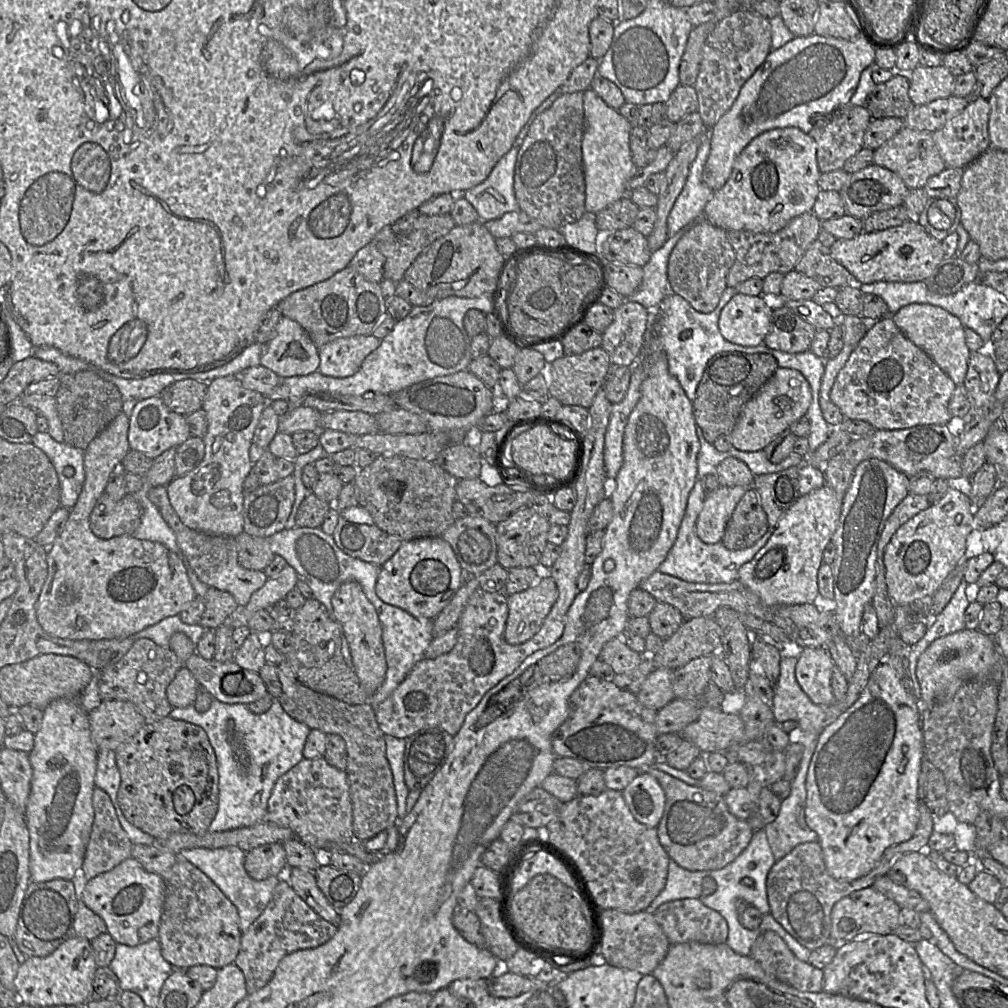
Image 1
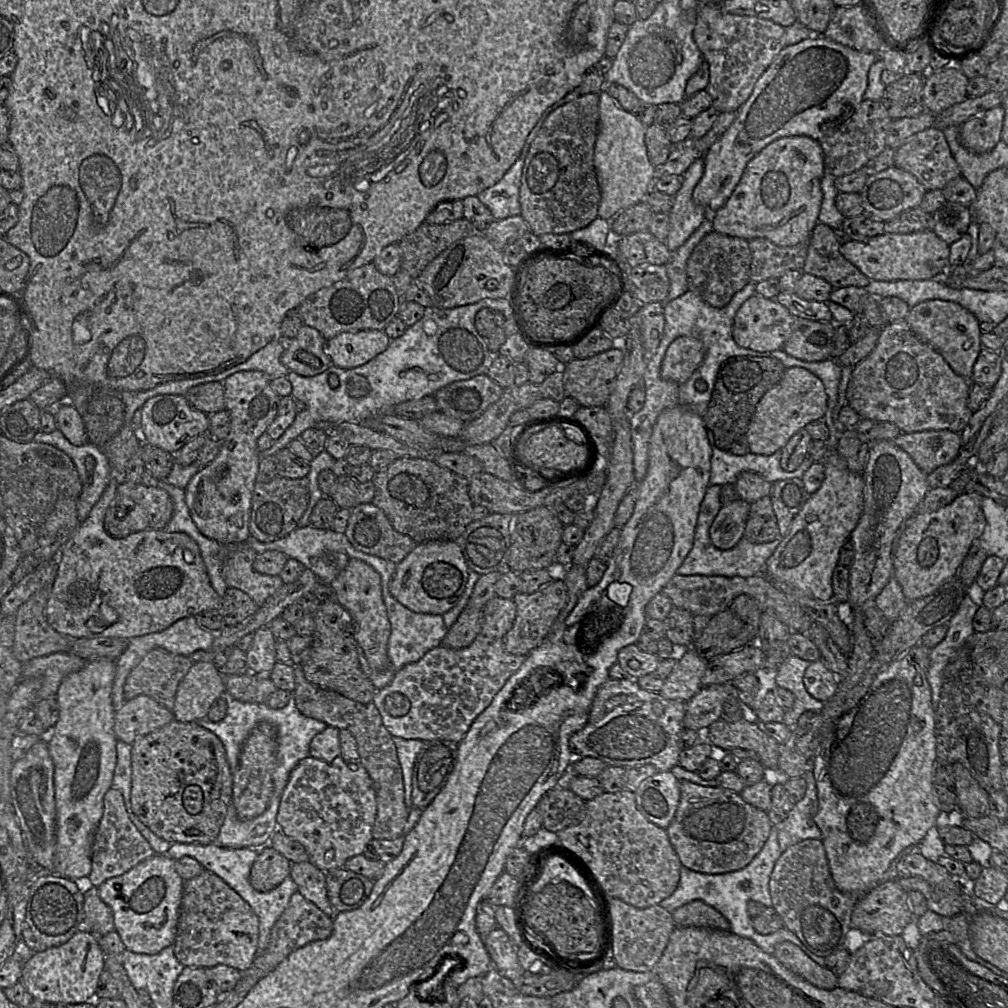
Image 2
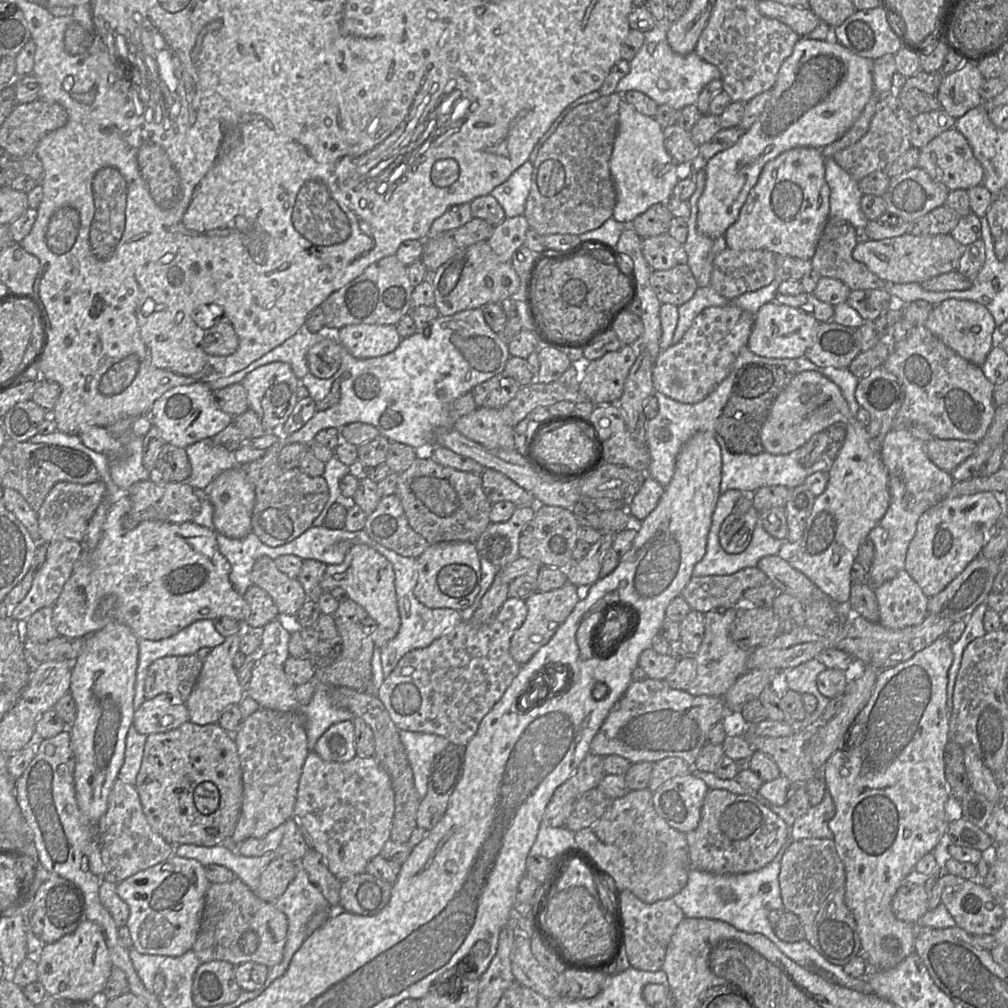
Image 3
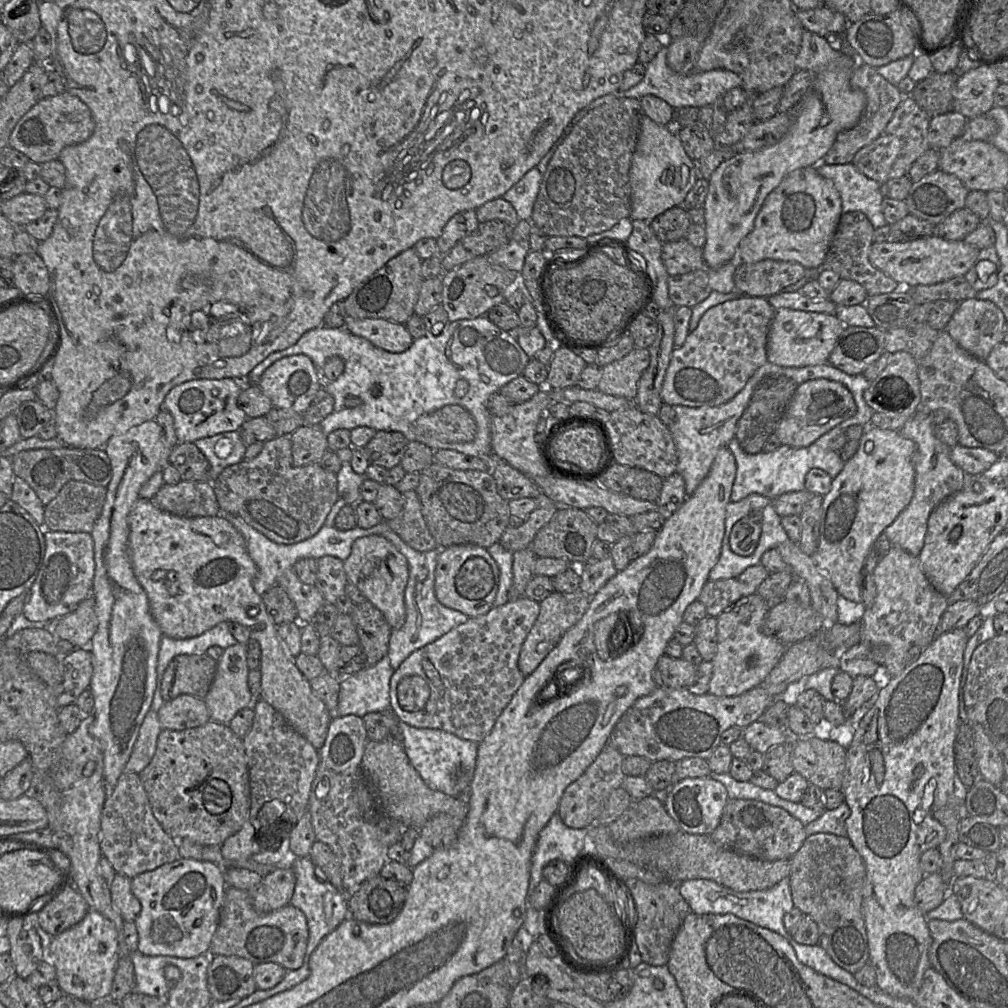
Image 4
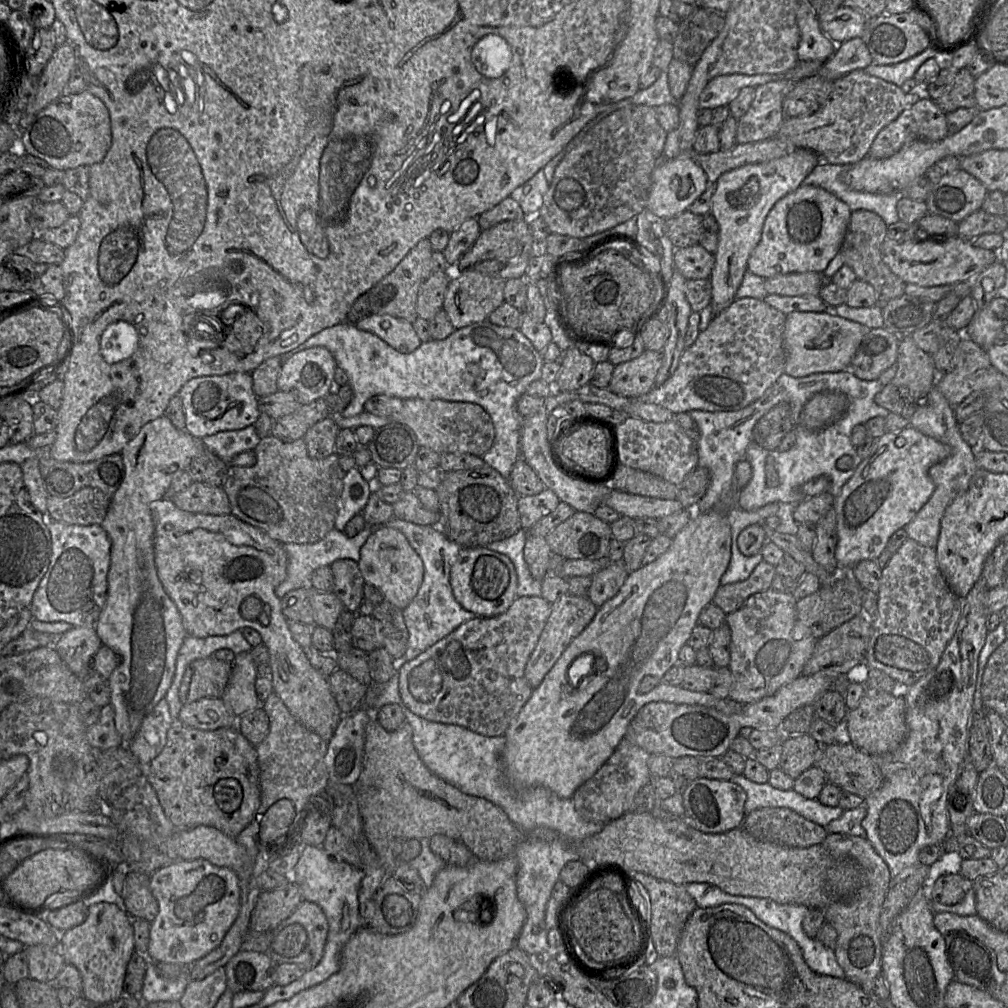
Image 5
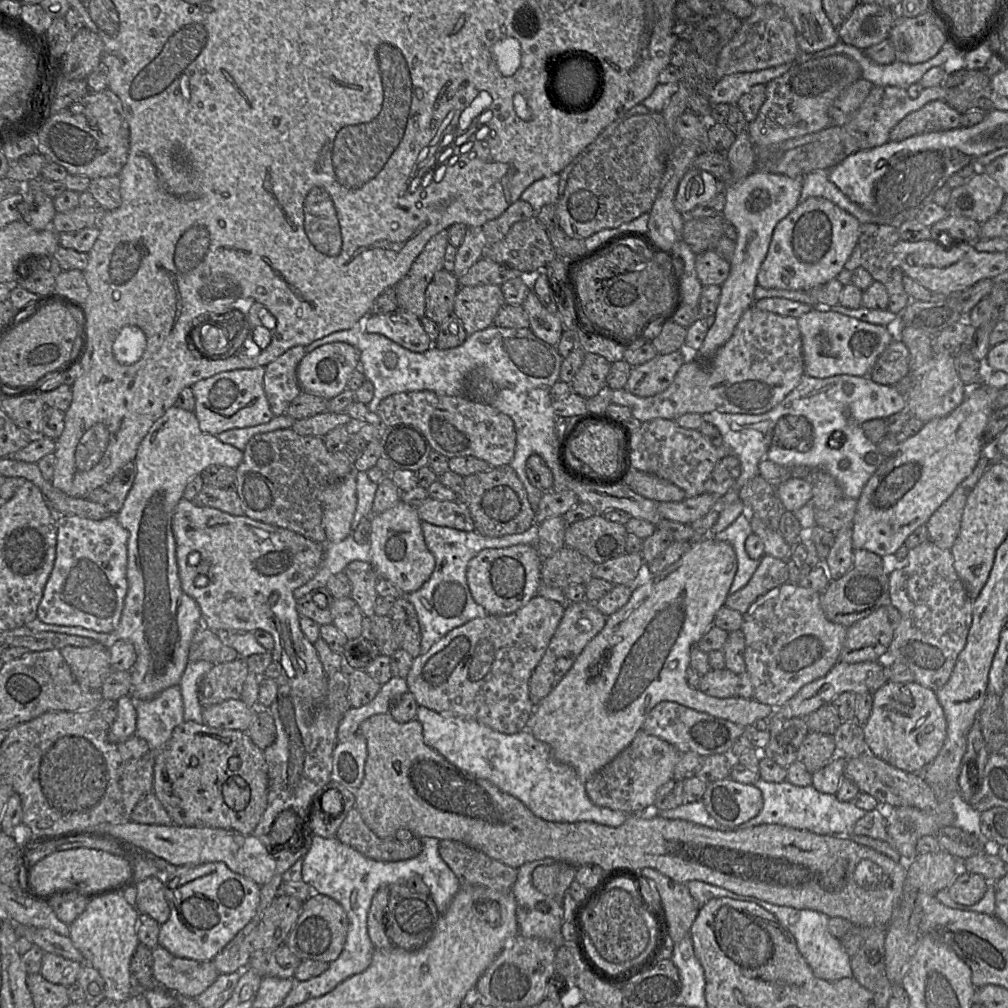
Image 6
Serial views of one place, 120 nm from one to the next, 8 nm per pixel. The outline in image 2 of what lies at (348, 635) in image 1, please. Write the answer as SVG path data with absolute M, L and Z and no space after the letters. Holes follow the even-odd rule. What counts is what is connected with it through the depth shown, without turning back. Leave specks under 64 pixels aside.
M350 559L346 567L330 586L336 593L337 602L348 612L354 622L354 638L373 671L381 672L388 666L387 645L391 626L382 598L381 578L377 571L359 559Z

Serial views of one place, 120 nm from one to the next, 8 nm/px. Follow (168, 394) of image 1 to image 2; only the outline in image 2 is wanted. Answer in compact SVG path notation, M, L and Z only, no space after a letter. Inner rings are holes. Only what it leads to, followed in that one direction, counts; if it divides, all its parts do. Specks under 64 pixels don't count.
M221 382L194 386L183 395L191 407L207 415L225 410L225 389Z

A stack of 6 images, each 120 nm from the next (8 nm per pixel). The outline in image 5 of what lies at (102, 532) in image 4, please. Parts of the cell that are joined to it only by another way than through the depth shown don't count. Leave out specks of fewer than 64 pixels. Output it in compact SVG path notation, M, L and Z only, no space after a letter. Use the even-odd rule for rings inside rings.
M162 415L161 417L148 422L144 425L139 433L128 442L128 444L123 448L121 451L121 457L123 459L125 474L124 478L116 490L114 495L111 497L110 505L104 520L101 523L101 527L107 533L110 541L111 541L111 550L110 550L110 567L107 574L107 596L105 605L98 617L98 620L95 624L95 630L97 635L99 636L102 644L114 650L121 656L121 664L111 673L107 682L109 684L111 690L111 701L110 705L113 707L114 710L114 721L115 727L118 731L121 739L123 741L122 745L127 745L131 742L135 734L137 733L141 723L143 722L144 718L149 714L152 708L165 697L168 689L170 688L175 669L176 669L176 660L179 653L179 650L188 636L182 622L182 617L175 605L175 603L171 600L171 598L166 593L162 583L159 580L156 565L155 565L155 552L154 552L154 533L155 533L155 526L151 514L150 506L154 501L158 501L163 499L165 493L170 487L172 479L177 473L185 472L187 466L189 465L191 459L196 455L207 450L205 445L202 442L202 438L196 438L189 434L185 430L179 430L173 426L171 421L165 416Z

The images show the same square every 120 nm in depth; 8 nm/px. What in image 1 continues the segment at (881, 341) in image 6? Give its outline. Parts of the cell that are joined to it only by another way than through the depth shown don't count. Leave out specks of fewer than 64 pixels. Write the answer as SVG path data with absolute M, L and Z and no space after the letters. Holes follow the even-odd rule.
M735 294L723 307L719 331L731 343L742 346L764 344L770 328L772 307L762 296Z

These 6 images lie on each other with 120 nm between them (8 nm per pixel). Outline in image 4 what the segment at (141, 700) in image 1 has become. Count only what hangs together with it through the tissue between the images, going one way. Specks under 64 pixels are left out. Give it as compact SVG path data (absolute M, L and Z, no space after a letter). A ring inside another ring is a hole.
M206 654L176 656L160 677L159 689L164 701L180 695L204 699L216 670L217 661Z

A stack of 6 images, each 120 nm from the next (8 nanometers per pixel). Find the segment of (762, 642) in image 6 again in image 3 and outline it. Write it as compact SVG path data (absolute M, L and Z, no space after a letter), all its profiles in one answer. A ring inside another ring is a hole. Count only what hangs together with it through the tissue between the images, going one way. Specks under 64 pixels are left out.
M739 605L732 608L720 608L705 613L704 637L700 648L693 658L696 661L696 677L685 692L694 696L722 697L735 681L747 672L747 659L750 650L739 647L730 637L730 626L735 620Z

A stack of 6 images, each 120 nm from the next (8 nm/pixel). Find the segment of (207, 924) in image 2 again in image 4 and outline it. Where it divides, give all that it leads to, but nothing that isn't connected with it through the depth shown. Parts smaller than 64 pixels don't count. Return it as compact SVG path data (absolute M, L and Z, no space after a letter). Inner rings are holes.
M226 887L219 914L219 923L212 937L212 956L238 956L253 964L276 963L287 971L297 970L305 962L309 929L304 913L288 904L268 913L255 910L250 892Z

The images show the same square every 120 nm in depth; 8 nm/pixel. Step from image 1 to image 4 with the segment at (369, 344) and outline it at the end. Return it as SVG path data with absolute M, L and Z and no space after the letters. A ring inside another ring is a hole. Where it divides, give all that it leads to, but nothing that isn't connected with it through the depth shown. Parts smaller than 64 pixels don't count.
M381 318L347 319L344 328L391 353L406 351L414 341L404 324Z

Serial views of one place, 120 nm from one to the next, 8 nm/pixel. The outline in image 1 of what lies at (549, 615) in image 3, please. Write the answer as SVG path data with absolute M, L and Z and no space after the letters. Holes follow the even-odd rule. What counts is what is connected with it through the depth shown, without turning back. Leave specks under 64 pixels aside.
M551 577L539 578L525 591L507 596L505 641L518 645L531 639L540 630L557 598L558 589Z

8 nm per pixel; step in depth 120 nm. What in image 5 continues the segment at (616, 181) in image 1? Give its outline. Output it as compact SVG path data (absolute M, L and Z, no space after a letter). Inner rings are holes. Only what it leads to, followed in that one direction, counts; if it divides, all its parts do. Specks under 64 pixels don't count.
M682 154L673 159L662 158L655 166L646 209L662 219L672 218L689 209L708 185L706 173L694 154Z

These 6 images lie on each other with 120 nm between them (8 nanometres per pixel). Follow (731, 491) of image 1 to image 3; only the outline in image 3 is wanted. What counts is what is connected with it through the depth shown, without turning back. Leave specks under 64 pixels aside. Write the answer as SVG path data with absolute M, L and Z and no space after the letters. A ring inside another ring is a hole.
M752 507L745 512L733 512L724 519L719 531L719 542L726 552L738 554L748 547L758 522L758 513Z

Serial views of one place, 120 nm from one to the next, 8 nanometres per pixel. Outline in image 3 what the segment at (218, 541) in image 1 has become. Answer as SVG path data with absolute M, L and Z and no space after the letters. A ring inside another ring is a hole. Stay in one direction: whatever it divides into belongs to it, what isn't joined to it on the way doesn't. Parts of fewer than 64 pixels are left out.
M261 557L254 563L251 581L271 596L280 614L294 616L308 600L302 585L280 572L269 557Z

